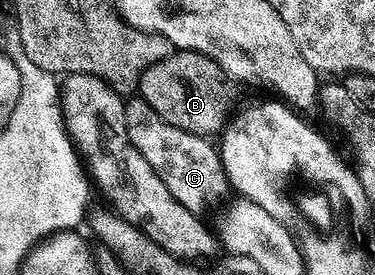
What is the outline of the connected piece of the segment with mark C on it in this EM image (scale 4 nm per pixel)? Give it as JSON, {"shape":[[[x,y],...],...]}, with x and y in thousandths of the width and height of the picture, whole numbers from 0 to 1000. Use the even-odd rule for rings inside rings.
{"shape":[[[376,349],[344,353],[333,400],[347,509],[387,571],[389,596],[400,596],[443,684],[453,684],[464,727],[475,727],[485,756],[541,782],[552,749],[581,745],[613,702],[597,585],[563,498],[520,491],[445,447]]]}

